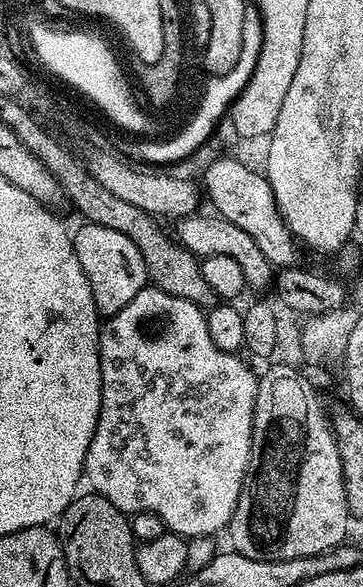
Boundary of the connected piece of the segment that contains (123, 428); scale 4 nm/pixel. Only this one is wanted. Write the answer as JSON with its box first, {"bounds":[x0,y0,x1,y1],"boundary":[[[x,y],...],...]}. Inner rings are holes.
{"bounds":[83,285,259,540],"boundary":[[[152,285],[137,292],[137,296],[133,296],[133,300],[129,300],[129,304],[121,308],[121,312],[110,315],[102,323],[99,331],[101,412],[93,440],[89,440],[89,452],[83,465],[86,481],[91,481],[90,489],[102,497],[107,497],[126,516],[134,516],[141,512],[156,514],[170,533],[180,534],[188,540],[215,536],[218,530],[226,531],[237,508],[237,500],[241,496],[241,488],[247,475],[253,436],[253,408],[259,387],[257,374],[254,374],[239,357],[238,353],[230,354],[213,344],[204,307],[189,300],[181,300],[181,296],[169,296],[169,292],[161,292]]]}

